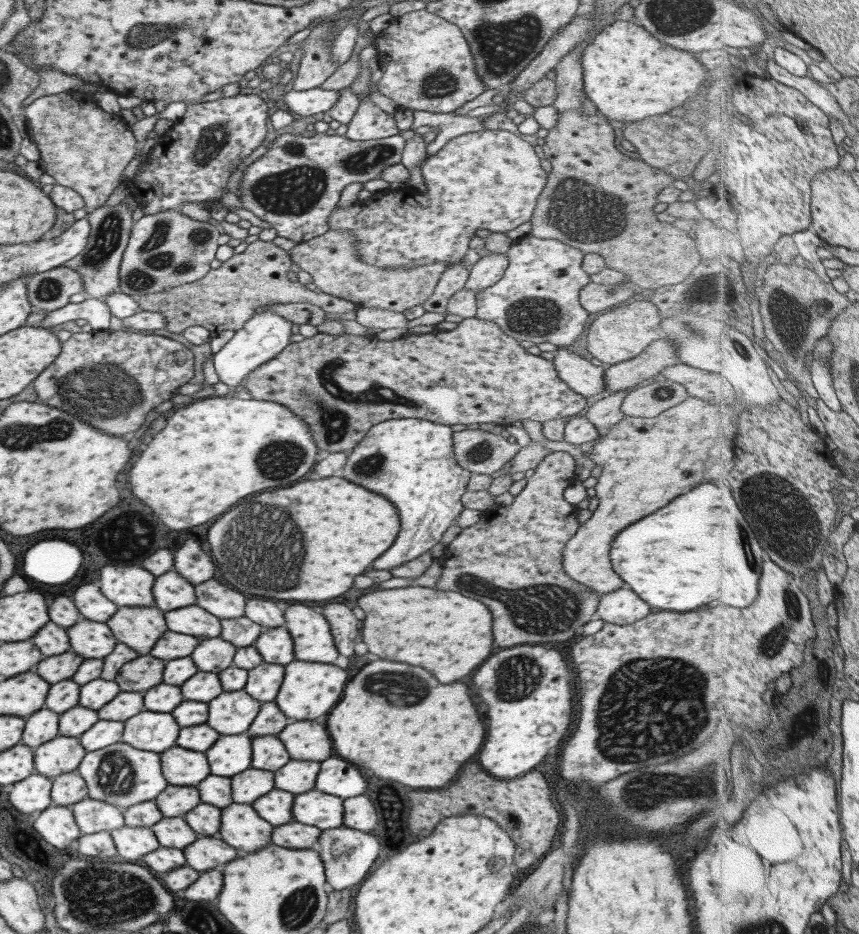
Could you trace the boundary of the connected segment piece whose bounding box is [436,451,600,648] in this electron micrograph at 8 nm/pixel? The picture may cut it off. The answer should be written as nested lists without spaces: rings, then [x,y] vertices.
[[[564,451],[547,454],[512,504],[486,509],[480,522],[463,528],[441,556],[442,576],[436,581],[436,588],[454,592],[462,590],[462,596],[484,602],[492,610],[494,642],[500,648],[572,640],[576,628],[591,622],[590,617],[599,605],[599,594],[579,584],[563,569],[563,552],[567,542],[581,526],[574,514],[574,505],[564,499],[564,490],[576,481],[574,457]]]

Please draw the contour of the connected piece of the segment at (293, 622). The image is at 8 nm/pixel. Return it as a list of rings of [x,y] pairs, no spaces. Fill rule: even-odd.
[[[290,606],[286,610],[286,628],[294,638],[295,660],[330,664],[338,658],[328,622],[312,608]]]

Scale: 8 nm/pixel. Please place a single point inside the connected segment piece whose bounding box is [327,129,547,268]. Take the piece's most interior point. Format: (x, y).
(490, 180)

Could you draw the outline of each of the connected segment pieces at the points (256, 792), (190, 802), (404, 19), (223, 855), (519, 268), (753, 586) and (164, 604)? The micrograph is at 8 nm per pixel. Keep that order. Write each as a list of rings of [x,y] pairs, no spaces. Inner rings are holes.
[[[254,767],[246,769],[231,777],[231,795],[236,803],[252,804],[264,793],[275,788],[275,773],[258,770]]]
[[[168,785],[156,798],[155,803],[164,817],[183,817],[201,803],[195,786]]]
[[[426,9],[391,19],[390,26],[376,36],[375,45],[384,71],[378,87],[400,108],[444,114],[488,90],[476,75],[470,44],[460,28]]]
[[[204,836],[197,838],[192,844],[184,848],[185,861],[190,868],[204,872],[210,868],[216,868],[220,864],[232,862],[238,852],[228,846],[222,839],[218,840],[216,836]]]
[[[528,235],[512,242],[507,251],[509,265],[502,279],[476,293],[476,318],[495,322],[517,341],[571,345],[579,336],[589,312],[580,304],[580,291],[591,283],[582,266],[585,253],[556,239]]]
[[[702,484],[688,494],[674,498],[668,506],[654,514],[629,524],[612,541],[611,565],[624,582],[632,584],[632,590],[648,602],[652,608],[664,608],[674,612],[688,612],[708,602],[720,606],[748,608],[760,596],[760,578],[764,572],[764,548],[760,546],[754,528],[746,520],[732,488],[720,488],[714,484]]]
[[[174,570],[163,574],[154,584],[155,606],[162,612],[195,604],[194,586],[190,586]]]

